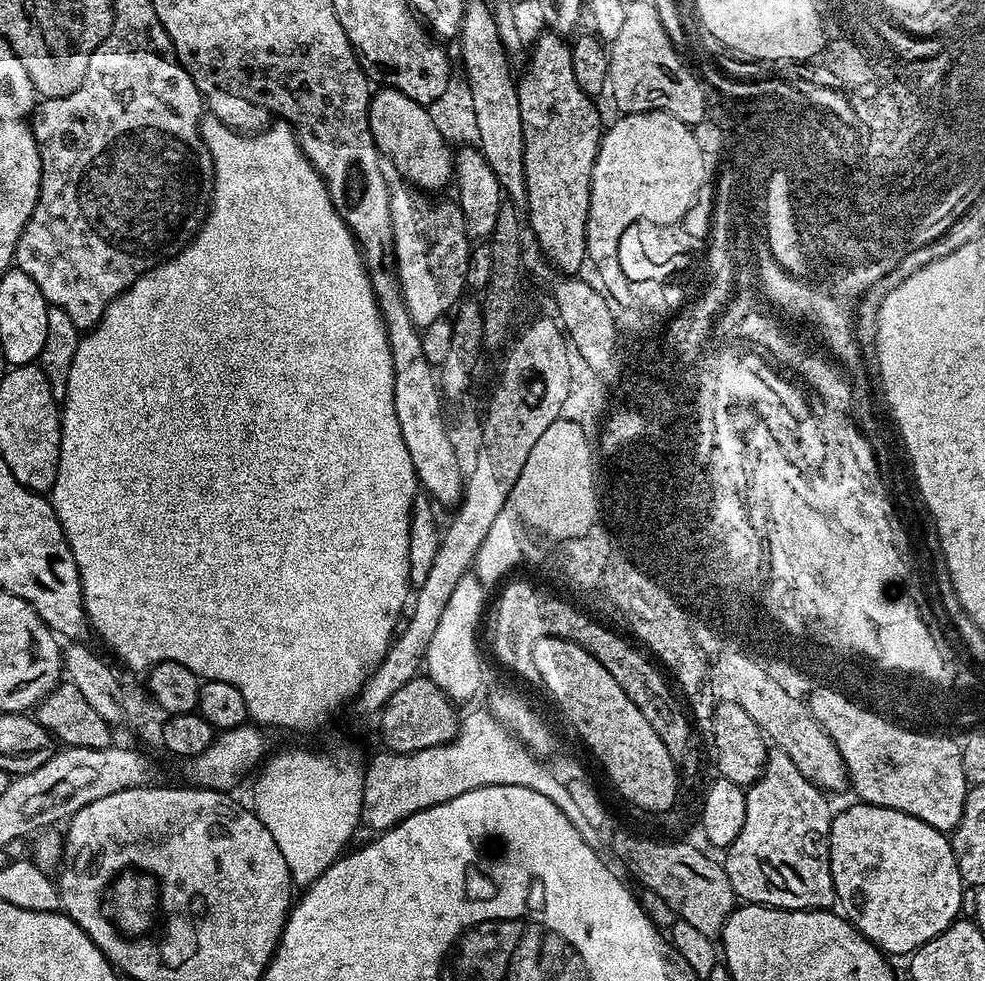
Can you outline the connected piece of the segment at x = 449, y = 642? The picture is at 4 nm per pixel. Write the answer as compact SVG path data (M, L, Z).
M469 571L462 576L445 605L425 654L424 668L428 678L456 704L470 701L481 690L484 682L476 634L484 610L485 591L487 592L486 586L477 573Z

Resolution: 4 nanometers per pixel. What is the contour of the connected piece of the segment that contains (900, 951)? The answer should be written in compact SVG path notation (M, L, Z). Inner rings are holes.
M856 802L853 808L833 815L828 849L839 911L885 954L907 957L942 934L961 915L960 903L966 885L960 878L951 839L910 814L877 804Z

